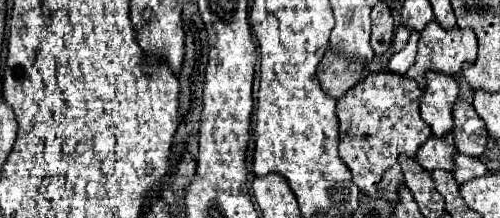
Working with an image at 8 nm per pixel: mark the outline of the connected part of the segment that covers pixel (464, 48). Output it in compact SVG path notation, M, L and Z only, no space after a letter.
M435 20L431 24L427 24L421 32L419 38L419 46L417 46L417 56L413 66L407 70L407 76L411 80L415 80L419 84L419 88L425 88L425 72L435 70L435 72L443 72L443 74L457 74L461 72L463 62L473 62L477 56L477 38L475 32L471 28L443 28L441 24L437 24Z

